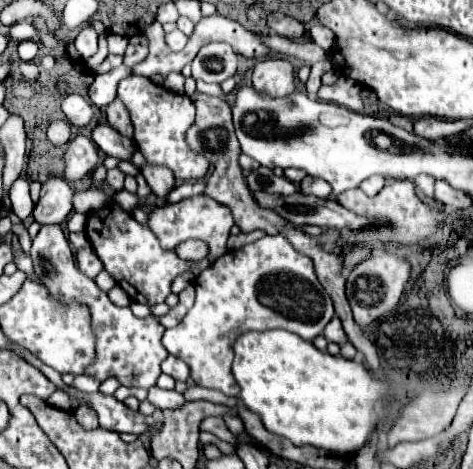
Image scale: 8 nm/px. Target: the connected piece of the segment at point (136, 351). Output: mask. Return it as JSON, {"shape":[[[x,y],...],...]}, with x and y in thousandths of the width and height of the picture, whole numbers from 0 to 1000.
{"shape":[[[97,480],[80,493],[68,514],[63,548],[85,603],[101,612],[110,633],[127,642],[161,642],[190,659],[195,701],[203,710],[203,770],[182,787],[182,795],[207,812],[245,804],[266,825],[326,825],[342,795],[338,774],[355,761],[351,740],[342,736],[347,697],[334,693],[326,676],[296,680],[275,663],[275,655],[241,650],[228,629],[207,616],[199,595],[173,586],[156,561],[148,518],[127,480]]]}

